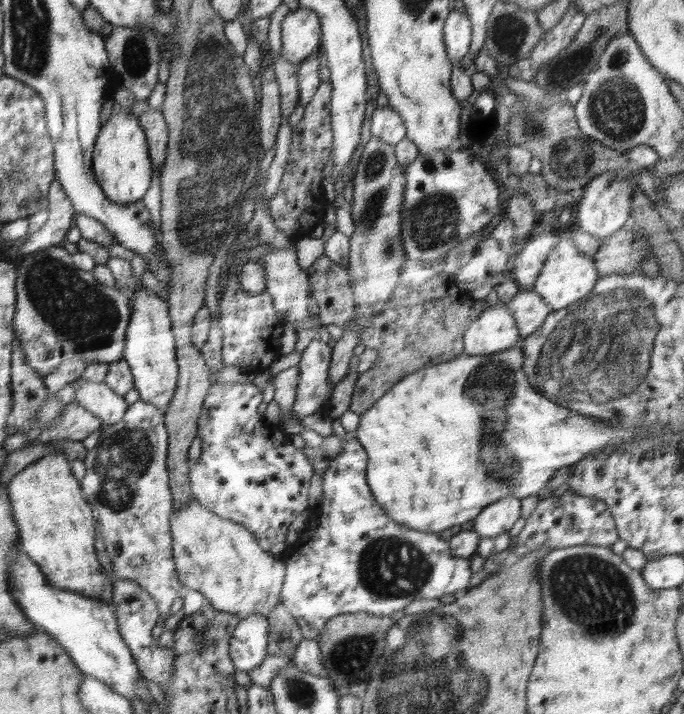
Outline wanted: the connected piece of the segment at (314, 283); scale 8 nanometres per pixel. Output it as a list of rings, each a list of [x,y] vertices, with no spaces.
[[[321,255],[307,271],[309,285],[312,286],[313,298],[318,302],[320,313],[317,319],[322,325],[337,324],[348,326],[352,318],[356,316],[353,292],[349,288],[349,274],[346,269],[325,255]]]

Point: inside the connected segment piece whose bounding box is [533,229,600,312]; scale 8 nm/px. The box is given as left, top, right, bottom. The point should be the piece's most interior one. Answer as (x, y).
(568, 276)

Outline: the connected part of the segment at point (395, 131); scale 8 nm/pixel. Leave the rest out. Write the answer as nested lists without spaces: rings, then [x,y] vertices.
[[[376,107],[370,120],[372,137],[380,137],[382,141],[398,144],[406,136],[406,126],[402,117],[388,107]]]

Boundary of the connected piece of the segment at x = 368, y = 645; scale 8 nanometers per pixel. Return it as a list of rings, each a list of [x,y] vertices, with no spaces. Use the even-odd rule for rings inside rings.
[[[366,612],[340,614],[326,623],[324,631],[317,636],[322,652],[322,666],[326,677],[339,695],[350,694],[362,696],[370,682],[370,673],[380,660],[384,650],[386,632],[396,620],[388,617],[371,615]]]

